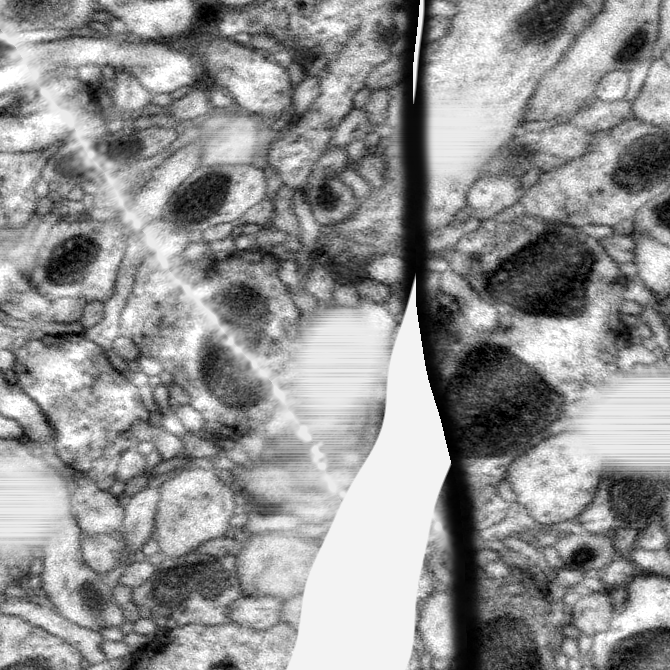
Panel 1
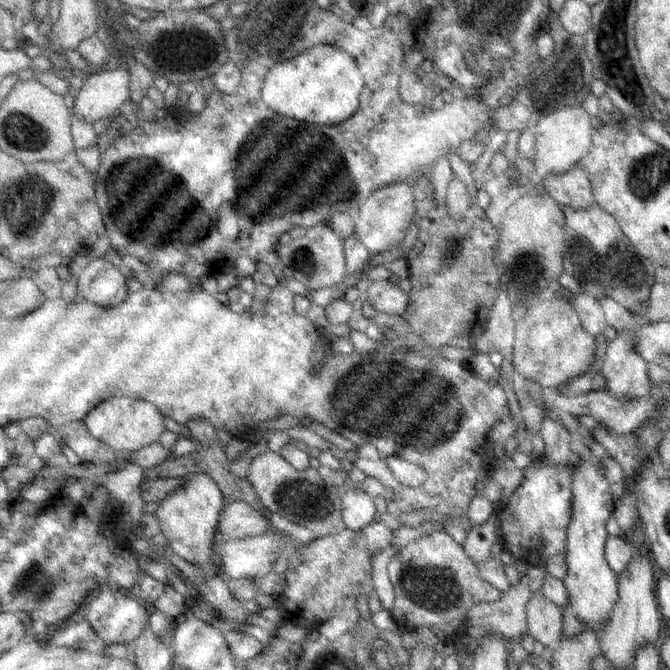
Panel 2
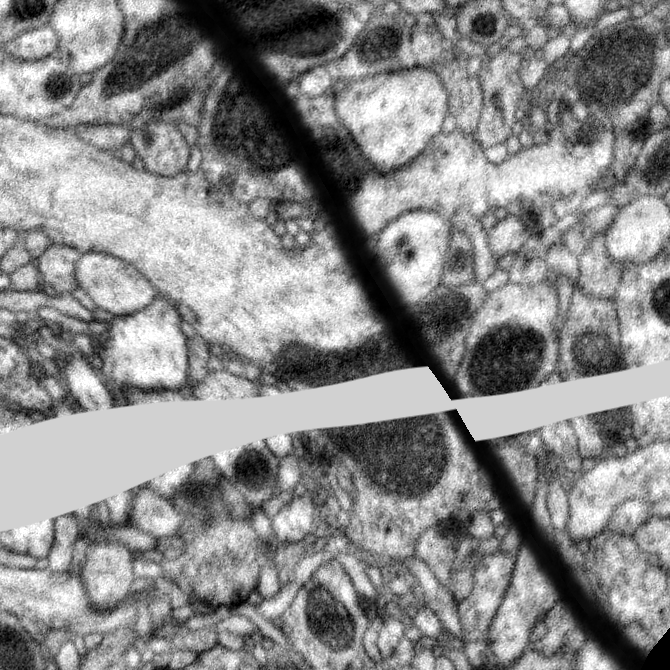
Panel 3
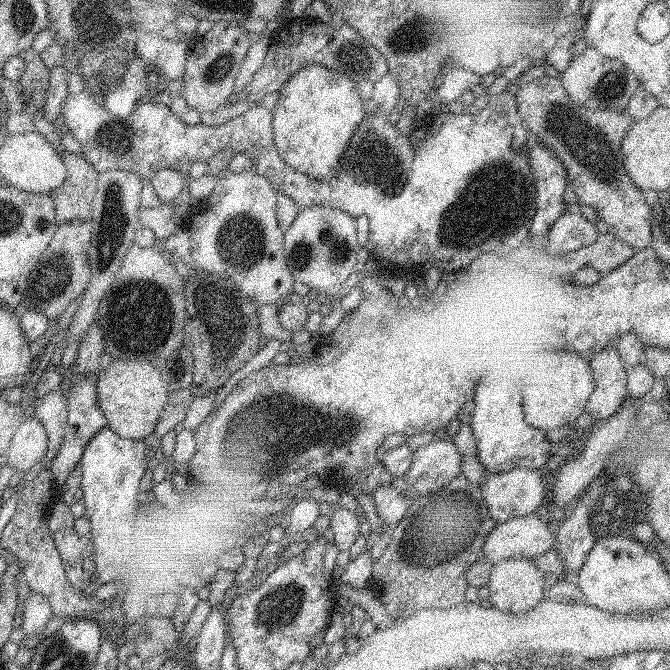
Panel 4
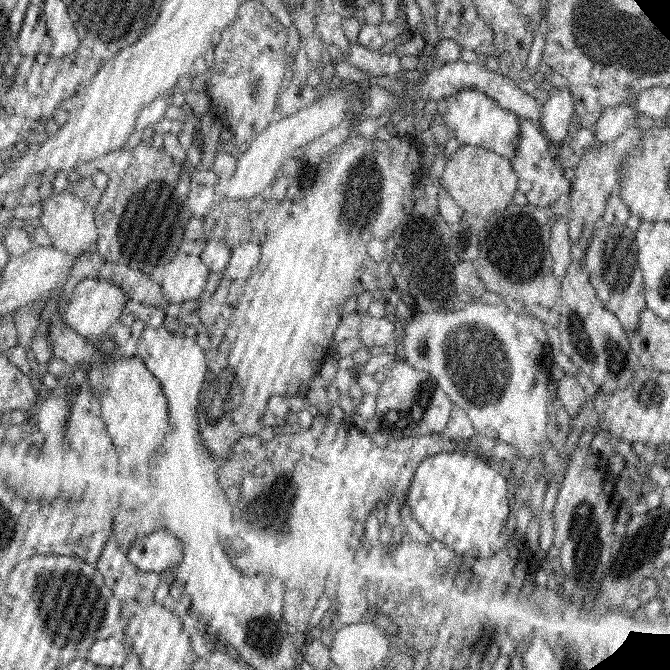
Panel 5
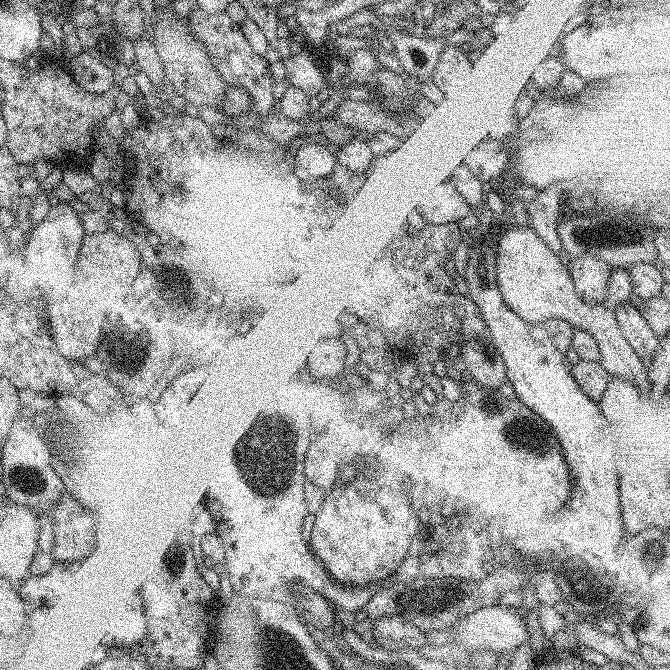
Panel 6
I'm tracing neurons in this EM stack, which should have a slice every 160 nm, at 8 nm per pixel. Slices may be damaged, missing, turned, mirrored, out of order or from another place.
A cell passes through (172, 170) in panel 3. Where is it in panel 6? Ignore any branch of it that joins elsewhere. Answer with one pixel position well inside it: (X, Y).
(621, 401)

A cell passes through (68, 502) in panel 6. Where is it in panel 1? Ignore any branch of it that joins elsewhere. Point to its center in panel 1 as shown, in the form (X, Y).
(261, 613)

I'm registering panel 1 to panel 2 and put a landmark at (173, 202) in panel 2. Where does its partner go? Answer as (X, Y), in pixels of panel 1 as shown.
(528, 286)

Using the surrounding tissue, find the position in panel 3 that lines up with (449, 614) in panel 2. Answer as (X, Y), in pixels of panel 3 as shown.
(334, 648)

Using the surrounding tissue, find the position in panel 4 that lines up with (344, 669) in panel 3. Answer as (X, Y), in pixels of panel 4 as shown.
(253, 646)

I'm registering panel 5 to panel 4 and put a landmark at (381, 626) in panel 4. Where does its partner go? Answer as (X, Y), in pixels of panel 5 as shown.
(156, 111)

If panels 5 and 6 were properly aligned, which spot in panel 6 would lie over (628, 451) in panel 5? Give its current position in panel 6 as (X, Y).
(201, 612)

